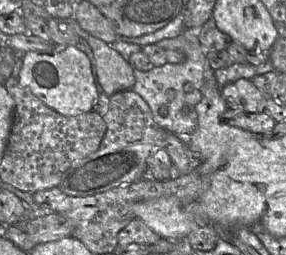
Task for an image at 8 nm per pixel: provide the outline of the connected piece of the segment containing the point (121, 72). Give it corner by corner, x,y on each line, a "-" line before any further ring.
74,16
65,21
82,39
90,44
96,60
97,79
105,94
111,96
133,88
135,76
129,62
109,44
82,29

